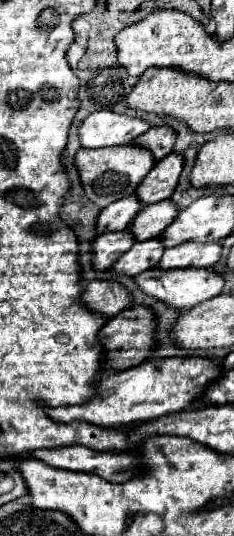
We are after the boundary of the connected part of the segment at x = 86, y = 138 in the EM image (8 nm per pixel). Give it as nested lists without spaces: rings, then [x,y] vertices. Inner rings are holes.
[[[99,111],[91,113],[79,125],[79,139],[83,147],[113,147],[125,145],[135,141],[143,135],[151,125],[143,119],[133,119],[129,115],[113,113],[113,111]]]

